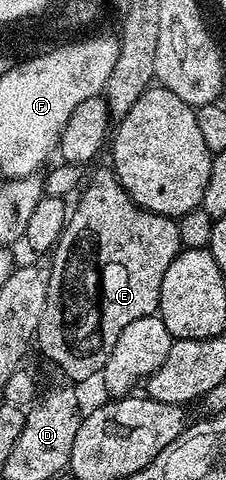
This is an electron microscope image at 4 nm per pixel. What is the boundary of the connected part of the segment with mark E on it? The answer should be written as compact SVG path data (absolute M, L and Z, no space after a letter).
M114 171L99 172L89 180L78 193L79 201L70 209L67 225L53 249L55 257L50 257L47 304L37 333L40 350L71 380L83 380L94 372L96 375L109 358L121 330L125 330L129 322L137 322L137 318L158 313L161 278L165 278L169 262L181 251L178 223L172 217L142 208L125 191Z

